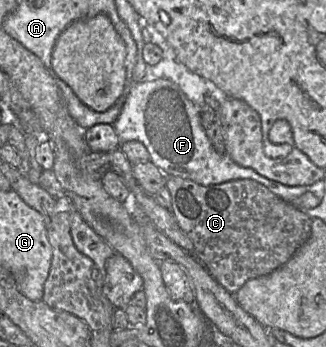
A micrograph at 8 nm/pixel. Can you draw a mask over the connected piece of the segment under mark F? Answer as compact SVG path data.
M171 80L132 83L113 128L121 143L139 141L145 145L150 162L167 176L189 179L204 186L236 179L252 179L272 192L269 186L272 182L268 178L252 168L238 165L228 154L220 154L214 149L201 125L200 110Z

